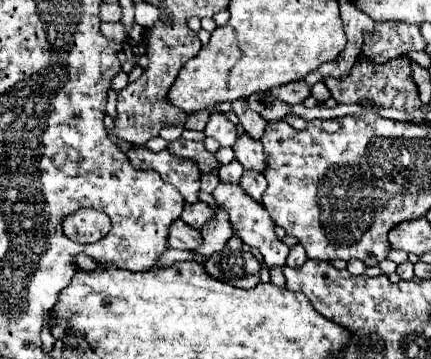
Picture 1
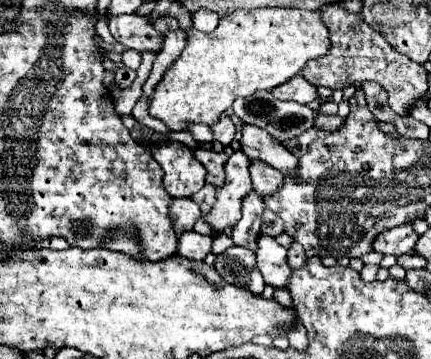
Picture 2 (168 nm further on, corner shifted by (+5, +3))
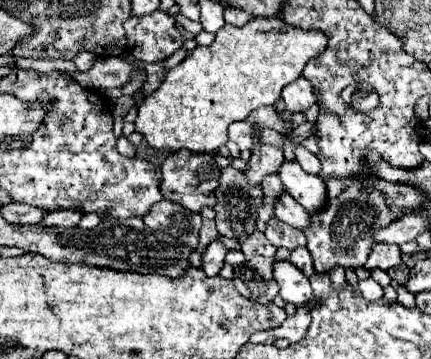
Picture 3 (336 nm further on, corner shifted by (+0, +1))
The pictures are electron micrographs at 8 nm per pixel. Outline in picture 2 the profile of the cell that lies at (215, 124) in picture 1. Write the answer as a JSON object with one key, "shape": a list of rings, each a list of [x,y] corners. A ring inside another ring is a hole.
{"shape":[[[221,116],[219,122],[215,126],[211,126],[213,132],[215,132],[215,140],[219,140],[223,146],[229,146],[235,138],[235,124],[231,122],[229,116]]]}

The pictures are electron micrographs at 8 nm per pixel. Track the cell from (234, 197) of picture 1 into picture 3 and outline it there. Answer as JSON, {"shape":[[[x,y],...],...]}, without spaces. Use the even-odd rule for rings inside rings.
{"shape":[[[290,260],[274,262],[272,274],[276,276],[276,284],[280,286],[280,296],[284,298],[284,302],[292,302],[292,304],[300,306],[310,300],[310,296],[312,296],[310,282],[298,268],[294,268],[294,264]]]}

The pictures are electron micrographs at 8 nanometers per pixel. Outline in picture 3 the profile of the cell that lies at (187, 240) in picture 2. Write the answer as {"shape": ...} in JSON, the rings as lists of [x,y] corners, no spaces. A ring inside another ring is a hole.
{"shape":[[[216,240],[210,242],[202,252],[202,270],[208,276],[216,276],[224,266],[224,256],[226,256],[226,248]]]}

